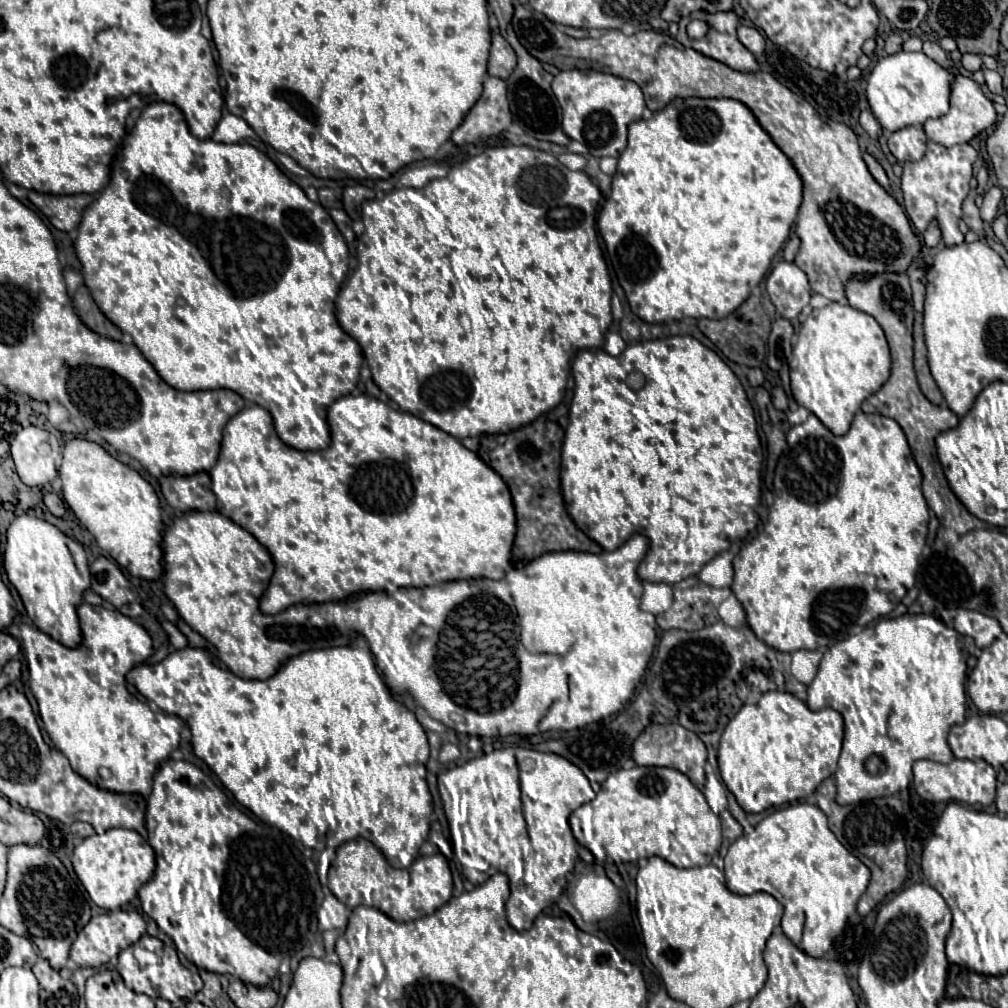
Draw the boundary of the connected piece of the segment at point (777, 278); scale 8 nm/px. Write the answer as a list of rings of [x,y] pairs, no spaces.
[[[780,261],[766,279],[766,291],[778,311],[786,319],[796,319],[810,301],[810,283],[806,273],[788,261]]]

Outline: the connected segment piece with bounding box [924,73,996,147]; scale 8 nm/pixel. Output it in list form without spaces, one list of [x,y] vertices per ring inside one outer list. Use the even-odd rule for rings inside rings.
[[[954,73],[952,91],[950,91],[950,109],[942,117],[928,119],[924,123],[924,133],[928,135],[930,141],[940,143],[940,145],[946,145],[946,147],[952,147],[952,145],[958,145],[958,143],[968,143],[972,137],[976,137],[980,131],[988,129],[994,123],[996,123],[994,105],[982,93],[980,85],[976,81],[972,81],[970,77],[962,75],[962,73]]]

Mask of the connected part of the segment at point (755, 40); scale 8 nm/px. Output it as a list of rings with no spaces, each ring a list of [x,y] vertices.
[[[738,27],[738,41],[754,55],[762,55],[764,53],[764,37],[754,29],[754,27]]]

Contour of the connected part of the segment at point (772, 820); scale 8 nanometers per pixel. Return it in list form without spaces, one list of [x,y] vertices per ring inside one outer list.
[[[796,803],[776,809],[762,819],[751,834],[736,839],[724,857],[724,875],[726,887],[736,895],[766,891],[776,897],[784,907],[782,929],[786,937],[812,957],[822,957],[832,947],[834,939],[844,931],[850,913],[856,911],[856,903],[870,881],[868,867],[836,839],[836,835],[828,829],[822,809],[810,803]]]

